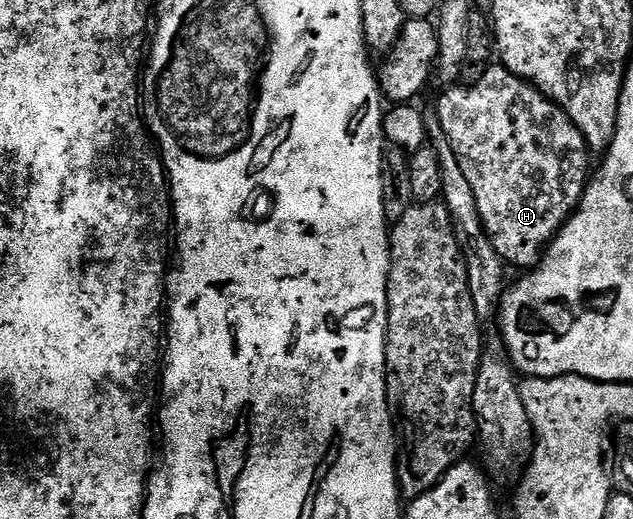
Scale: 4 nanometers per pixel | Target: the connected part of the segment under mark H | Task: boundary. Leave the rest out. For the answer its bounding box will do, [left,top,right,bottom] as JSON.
[435,66,591,270]

